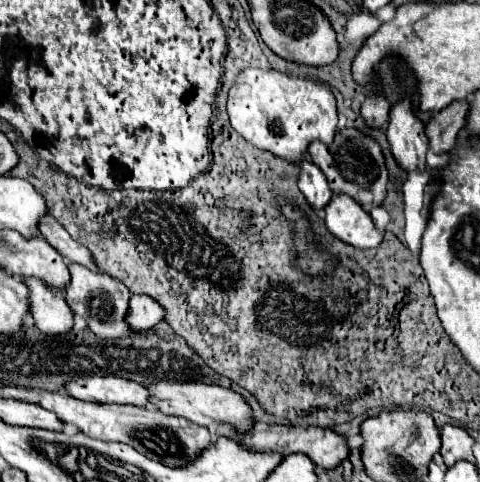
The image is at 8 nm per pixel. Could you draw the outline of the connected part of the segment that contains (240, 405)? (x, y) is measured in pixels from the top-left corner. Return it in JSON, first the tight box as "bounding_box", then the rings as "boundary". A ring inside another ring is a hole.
{"bounding_box":[149,380,251,432],"boundary":[[[157,380],[153,386],[149,386],[149,402],[157,406],[157,410],[171,414],[171,416],[183,416],[195,424],[209,426],[213,420],[223,420],[227,424],[239,426],[241,432],[249,428],[251,424],[251,408],[249,404],[233,390],[215,386],[215,384],[203,384],[203,382],[175,382],[175,380]]]}

